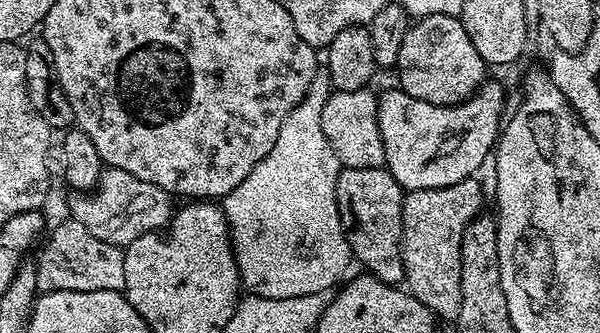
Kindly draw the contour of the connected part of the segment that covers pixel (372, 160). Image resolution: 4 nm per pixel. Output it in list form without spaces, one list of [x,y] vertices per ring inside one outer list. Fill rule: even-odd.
[[[371,88],[353,92],[335,90],[325,100],[325,108],[321,108],[321,132],[325,132],[325,140],[329,140],[329,148],[333,148],[340,167],[377,168],[385,163],[385,144],[377,124],[379,99],[373,91]]]

